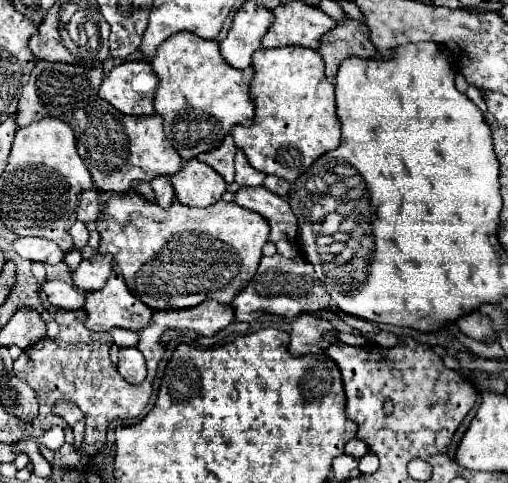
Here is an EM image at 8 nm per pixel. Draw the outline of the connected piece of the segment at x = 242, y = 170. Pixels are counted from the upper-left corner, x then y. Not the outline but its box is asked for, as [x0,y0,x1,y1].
[235,149,265,187]

